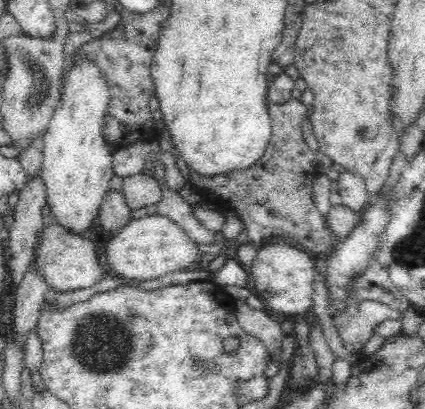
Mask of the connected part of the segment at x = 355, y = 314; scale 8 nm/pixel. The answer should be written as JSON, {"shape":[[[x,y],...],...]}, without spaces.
{"shape":[[[358,299],[357,303],[352,302],[333,319],[348,352],[357,352],[359,360],[365,360],[367,356],[363,354],[362,348],[373,335],[374,328],[384,320],[397,320],[400,315],[398,309],[381,302]]]}

